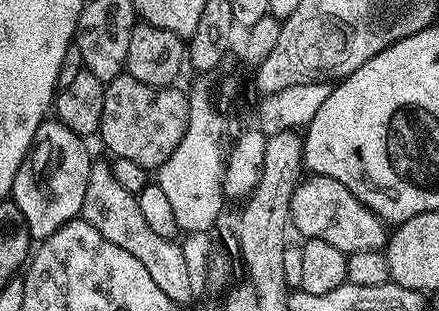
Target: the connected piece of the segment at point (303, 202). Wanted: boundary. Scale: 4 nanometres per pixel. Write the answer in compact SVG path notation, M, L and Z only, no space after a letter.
M308 174L300 182L299 188L291 198L290 226L294 230L296 227L303 234L304 240L326 241L328 245L333 245L333 249L341 249L346 256L361 253L365 249L384 250L389 238L389 227L384 220L380 219L378 215L374 215L360 199L353 197L353 193L349 193L349 189L345 189L345 185L341 185L341 181L333 181L333 177L325 177L324 175Z

